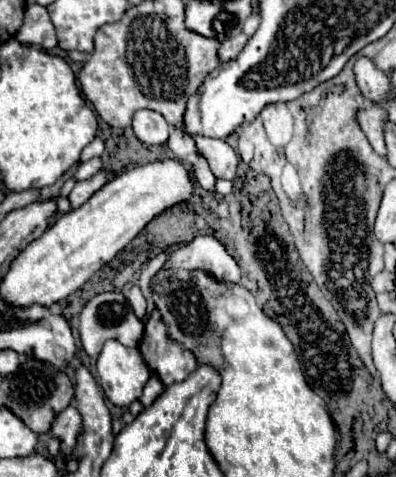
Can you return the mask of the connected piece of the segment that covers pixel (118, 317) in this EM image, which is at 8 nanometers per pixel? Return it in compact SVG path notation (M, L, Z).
M119 291L99 293L99 295L91 297L79 313L79 337L81 337L81 345L83 345L85 353L89 357L97 357L107 339L117 339L119 343L123 343L127 347L137 347L143 337L143 325L135 317L129 301Z

